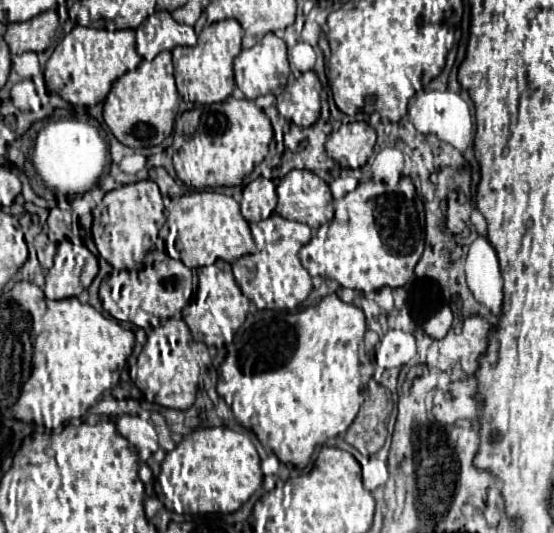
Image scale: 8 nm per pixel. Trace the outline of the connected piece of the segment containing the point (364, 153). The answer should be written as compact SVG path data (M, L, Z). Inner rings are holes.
M351 122L329 136L325 150L343 168L361 168L373 154L375 140L377 134L367 122Z

